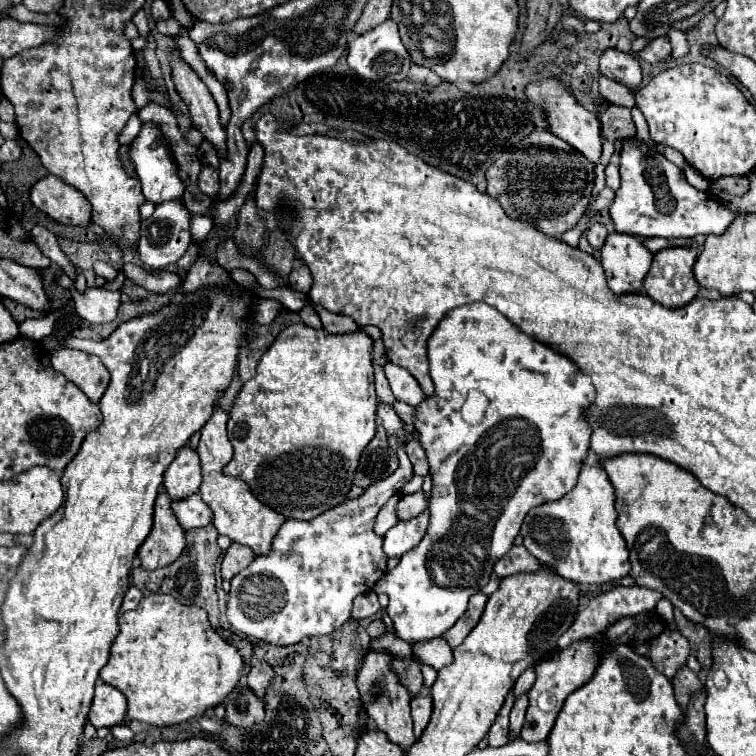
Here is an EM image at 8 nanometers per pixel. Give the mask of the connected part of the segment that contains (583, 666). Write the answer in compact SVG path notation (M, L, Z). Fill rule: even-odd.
M582 640L580 644L572 644L572 648L566 650L556 650L550 658L542 660L536 666L536 682L528 692L528 710L526 710L526 722L522 728L520 738L524 742L540 742L546 740L548 732L554 726L554 720L564 704L564 700L568 698L568 694L572 694L576 688L580 688L586 680L592 678L592 672L596 668L596 644Z

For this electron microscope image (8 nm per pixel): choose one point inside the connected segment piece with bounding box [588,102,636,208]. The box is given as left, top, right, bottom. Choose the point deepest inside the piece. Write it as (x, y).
(617, 123)

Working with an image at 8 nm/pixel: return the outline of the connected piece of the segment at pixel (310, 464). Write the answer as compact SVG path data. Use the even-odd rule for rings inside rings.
M290 324L284 330L280 330L280 334L276 336L276 340L268 346L268 350L262 354L258 366L256 366L256 376L250 378L248 382L244 382L240 394L234 400L234 406L230 410L228 420L228 436L230 442L234 446L234 458L230 460L230 464L224 468L226 476L234 476L244 480L250 488L252 494L266 506L270 506L272 510L280 512L286 518L296 518L296 520L312 520L318 514L326 512L328 508L338 506L340 502L346 500L352 484L354 484L354 474L360 462L360 456L364 452L364 448L368 446L368 442L372 440L372 436L376 434L376 410L378 410L378 398L374 392L374 366L372 366L372 338L362 332L346 332L346 334L330 334L324 328L322 330L314 330L306 324Z

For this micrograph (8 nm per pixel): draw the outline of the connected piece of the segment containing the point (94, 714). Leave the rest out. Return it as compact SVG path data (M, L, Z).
M98 684L88 712L88 720L96 728L112 728L126 718L126 698L118 688Z

